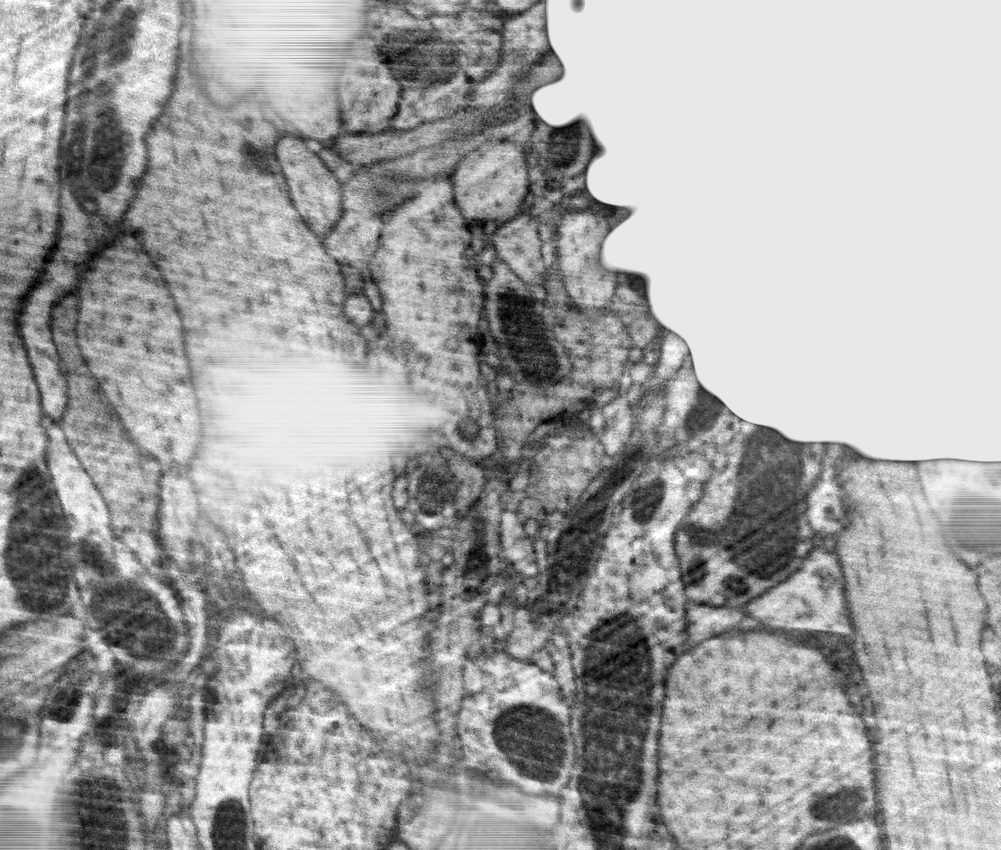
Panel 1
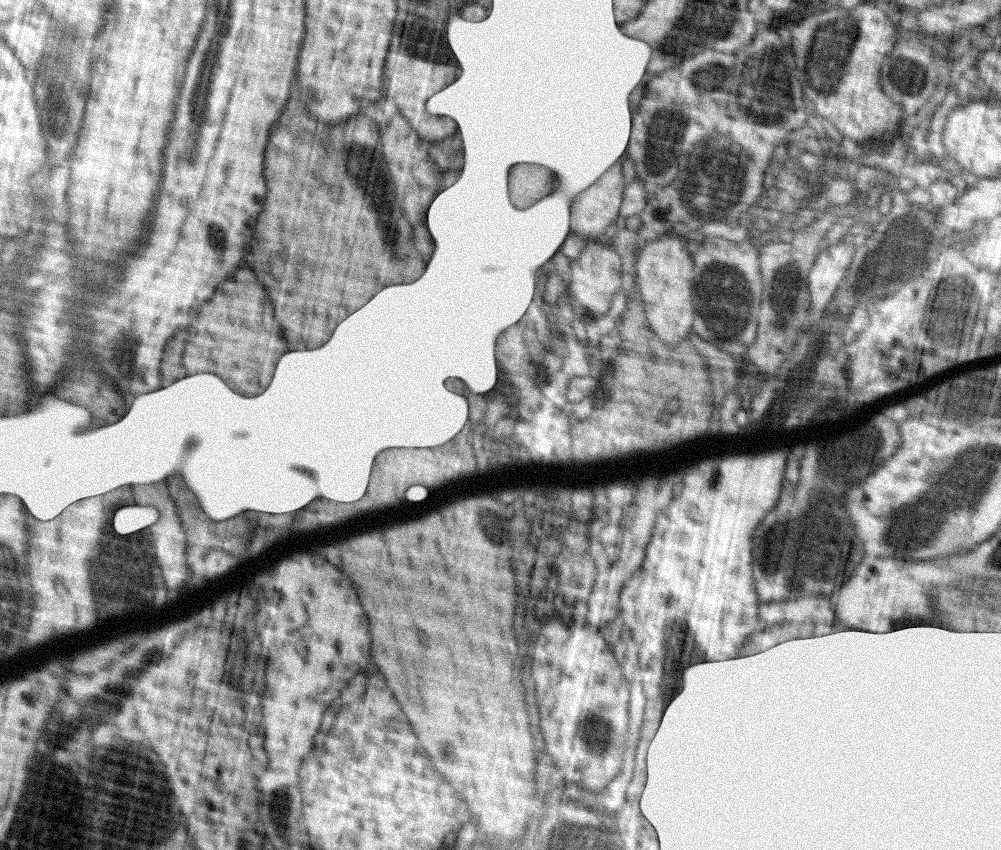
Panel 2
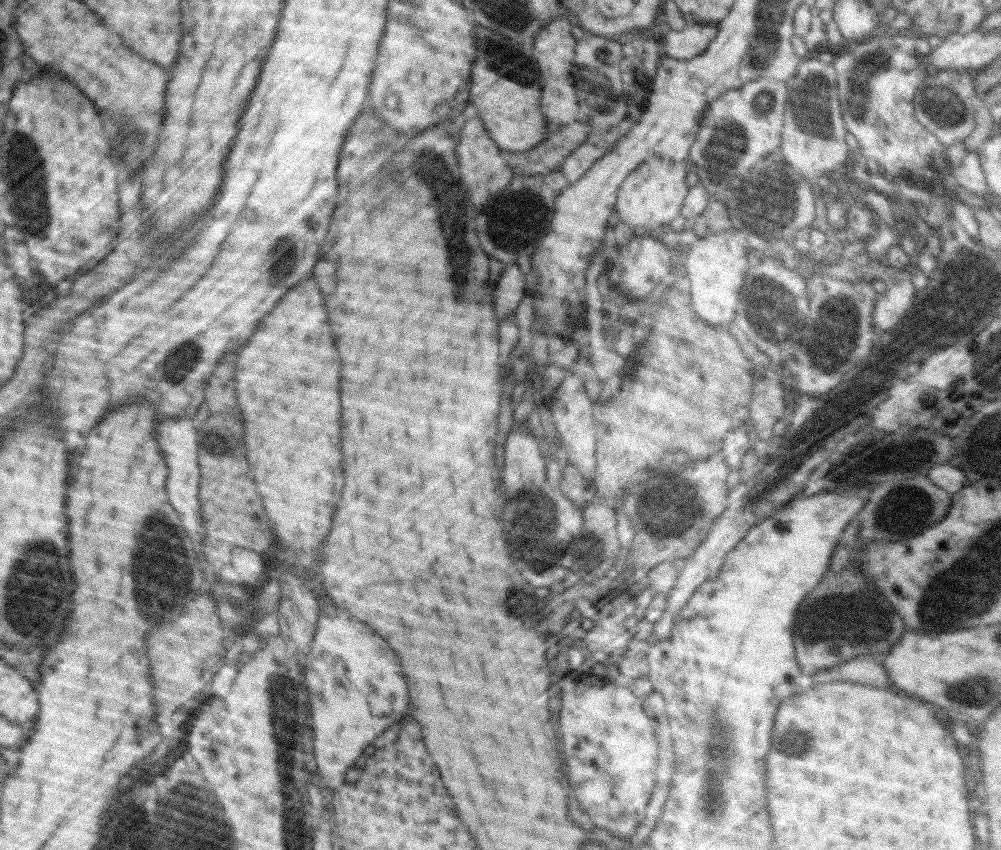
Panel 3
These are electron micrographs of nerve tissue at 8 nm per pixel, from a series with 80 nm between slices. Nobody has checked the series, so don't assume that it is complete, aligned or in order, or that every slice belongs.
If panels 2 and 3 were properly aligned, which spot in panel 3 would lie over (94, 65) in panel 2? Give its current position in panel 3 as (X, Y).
(165, 90)

